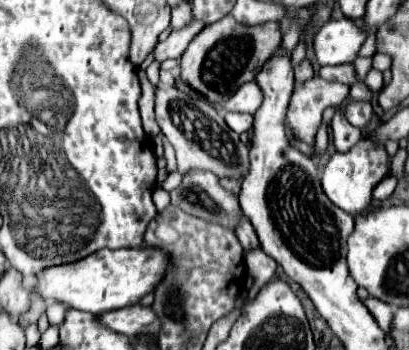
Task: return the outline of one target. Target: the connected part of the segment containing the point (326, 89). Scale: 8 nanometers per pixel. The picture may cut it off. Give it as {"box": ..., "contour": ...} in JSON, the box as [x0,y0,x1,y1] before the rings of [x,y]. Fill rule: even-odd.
{"box":[287,76,347,146],"contour":[[[319,76],[297,84],[287,110],[287,124],[293,132],[293,138],[313,146],[315,134],[321,126],[323,110],[329,106],[339,106],[347,94],[347,84],[327,82]]]}

